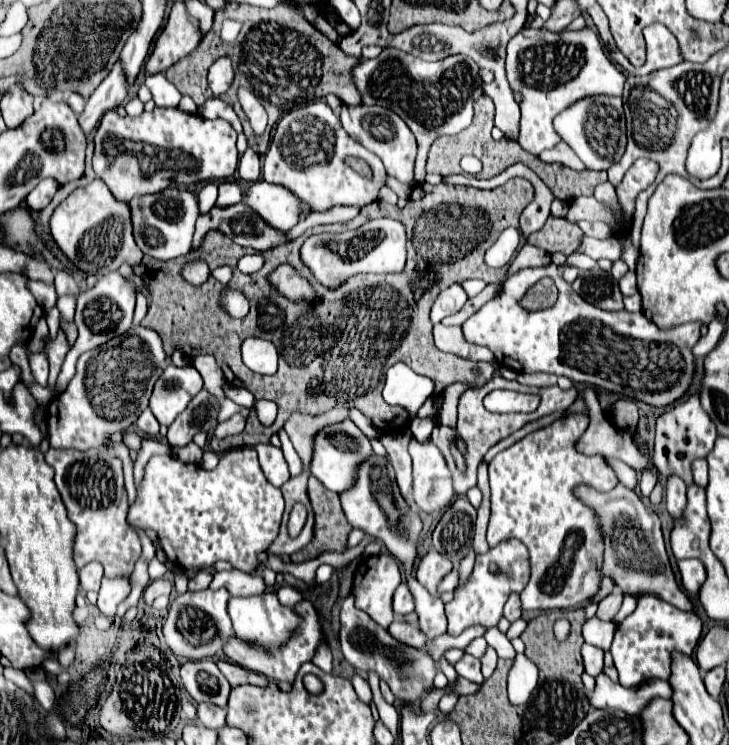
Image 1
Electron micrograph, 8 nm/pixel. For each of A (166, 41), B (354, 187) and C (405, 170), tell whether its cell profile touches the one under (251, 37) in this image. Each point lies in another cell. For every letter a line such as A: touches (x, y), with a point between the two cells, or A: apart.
A: touches (187, 55)
B: touches (298, 107)
C: touches (352, 105)

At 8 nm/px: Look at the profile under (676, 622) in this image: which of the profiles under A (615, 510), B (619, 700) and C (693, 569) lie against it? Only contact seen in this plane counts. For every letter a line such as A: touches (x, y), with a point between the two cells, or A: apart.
A: touches (666, 601)
B: touches (642, 682)
C: apart

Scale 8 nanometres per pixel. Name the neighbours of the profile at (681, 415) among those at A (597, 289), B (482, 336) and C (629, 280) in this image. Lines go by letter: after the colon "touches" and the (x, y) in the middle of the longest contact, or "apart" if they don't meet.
A: apart
B: touches (677, 401)
C: apart

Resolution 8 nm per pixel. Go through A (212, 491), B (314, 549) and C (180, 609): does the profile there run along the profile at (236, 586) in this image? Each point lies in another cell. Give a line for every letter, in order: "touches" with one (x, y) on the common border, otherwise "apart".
A: touches (243, 570)
B: apart
C: touches (220, 588)

